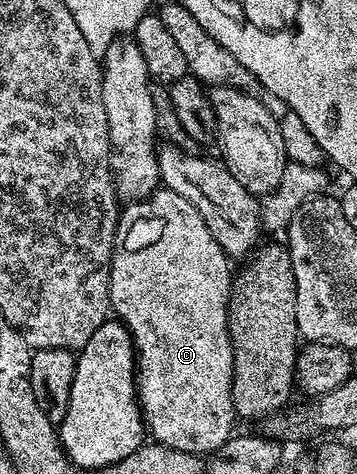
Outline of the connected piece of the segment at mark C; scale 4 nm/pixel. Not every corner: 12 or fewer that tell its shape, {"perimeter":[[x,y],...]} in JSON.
{"perimeter":[[158,188],[121,209],[111,313],[149,435],[233,437],[233,267]]}

